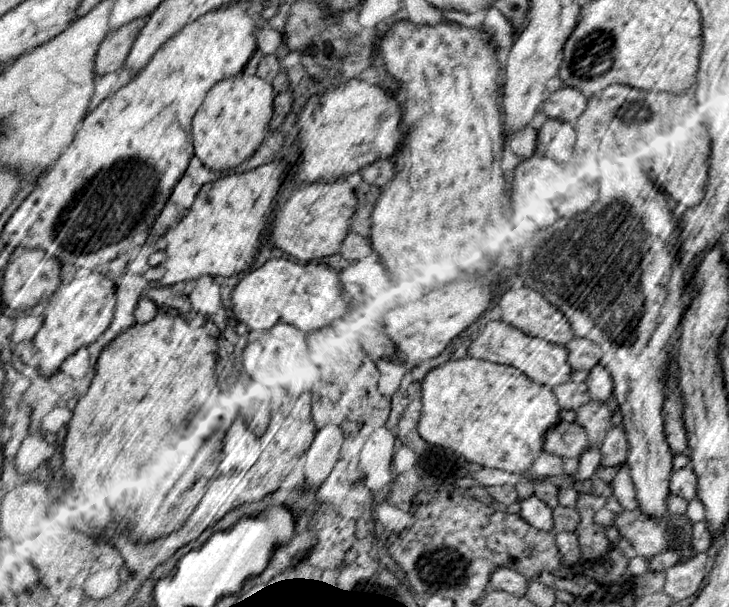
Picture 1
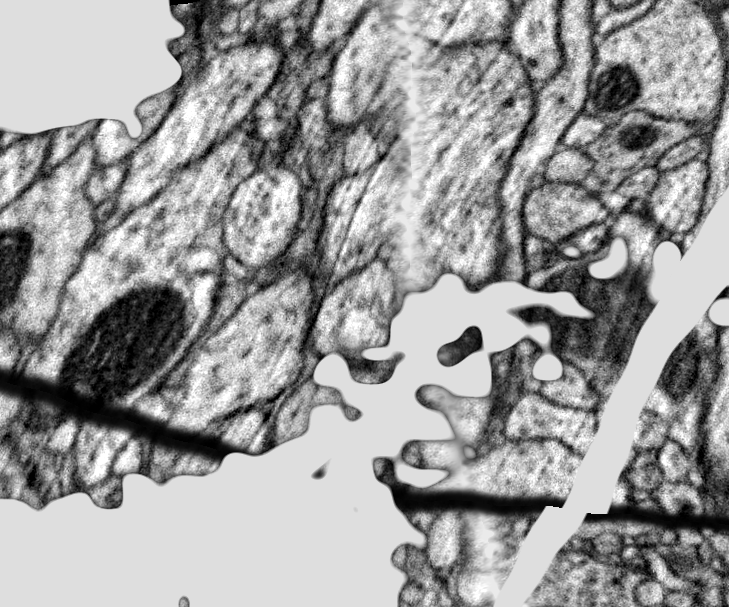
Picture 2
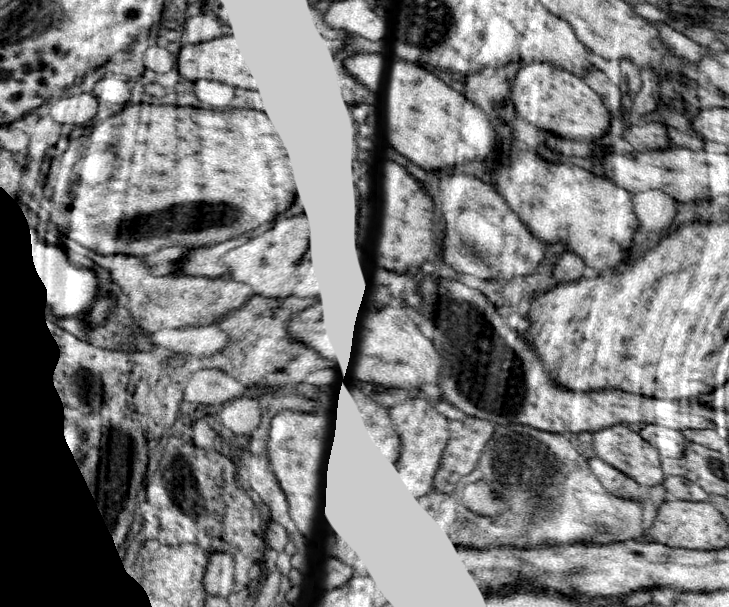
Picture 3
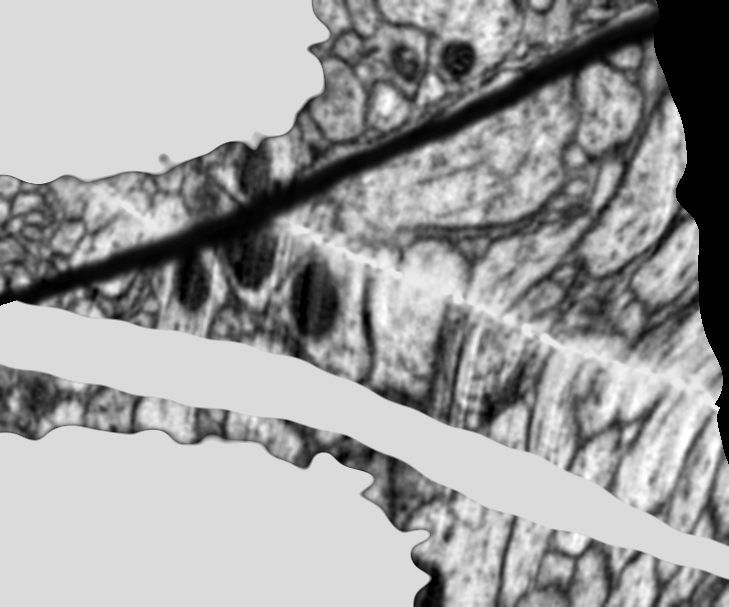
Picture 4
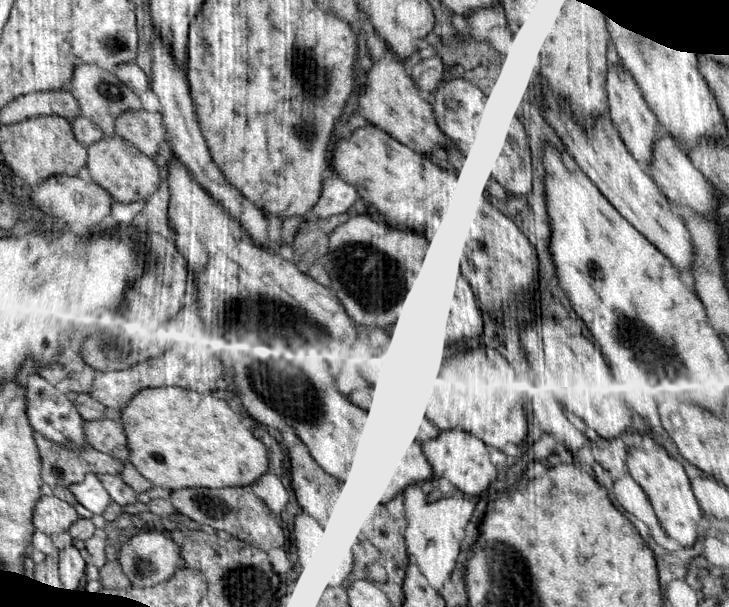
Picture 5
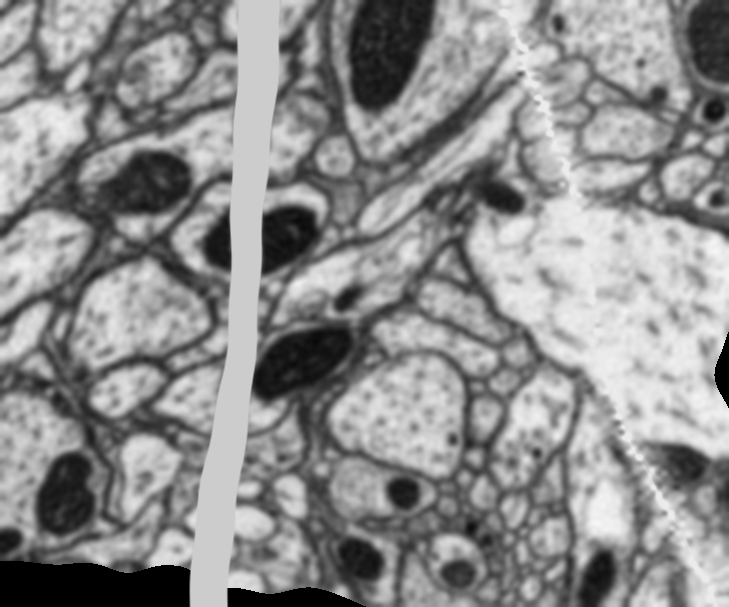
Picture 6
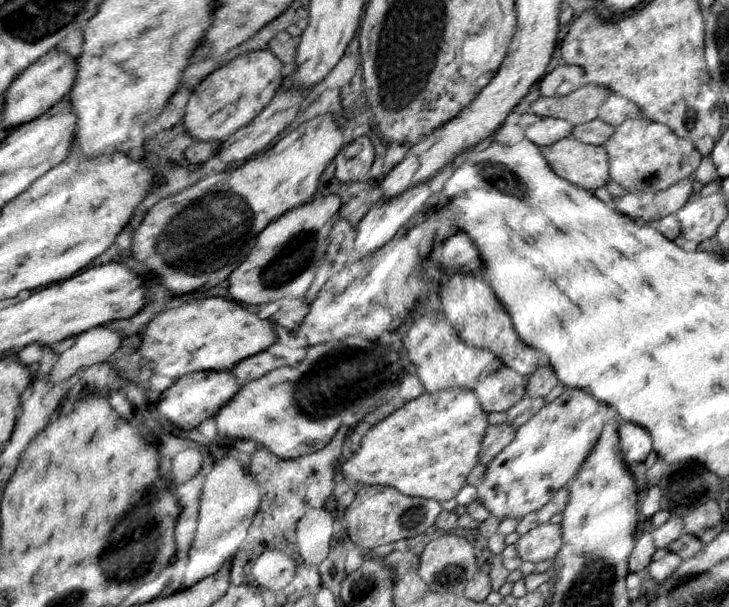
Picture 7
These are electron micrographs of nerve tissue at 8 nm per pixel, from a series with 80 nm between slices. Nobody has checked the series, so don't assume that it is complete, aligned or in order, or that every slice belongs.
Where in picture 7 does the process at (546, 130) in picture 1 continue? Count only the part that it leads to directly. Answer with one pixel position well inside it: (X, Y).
(544, 131)

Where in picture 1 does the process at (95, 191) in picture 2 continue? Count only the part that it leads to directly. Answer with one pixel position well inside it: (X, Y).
(114, 54)

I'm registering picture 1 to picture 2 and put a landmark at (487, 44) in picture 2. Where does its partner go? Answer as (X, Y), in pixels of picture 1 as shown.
(471, 1)

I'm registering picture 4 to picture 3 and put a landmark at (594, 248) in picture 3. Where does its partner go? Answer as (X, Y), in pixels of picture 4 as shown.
(411, 251)

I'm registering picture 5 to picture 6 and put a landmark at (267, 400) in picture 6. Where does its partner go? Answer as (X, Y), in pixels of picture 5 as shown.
(327, 445)

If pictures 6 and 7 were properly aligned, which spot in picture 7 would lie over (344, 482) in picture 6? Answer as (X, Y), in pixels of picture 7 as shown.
(370, 510)

